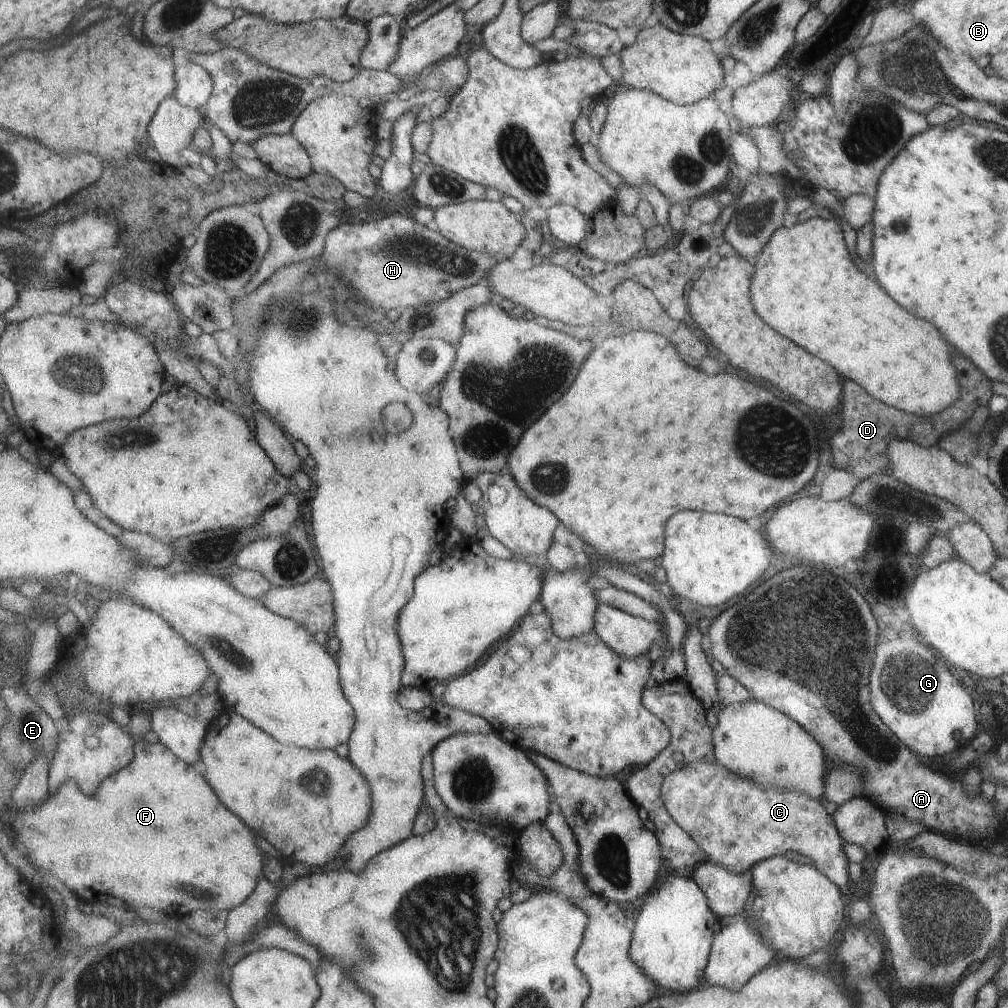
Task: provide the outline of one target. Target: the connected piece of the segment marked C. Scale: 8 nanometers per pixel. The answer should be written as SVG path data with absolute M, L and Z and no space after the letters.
M707 759L695 761L670 774L662 784L662 796L676 823L697 841L698 847L708 856L706 860L725 865L732 873L743 872L760 860L783 855L789 850L809 857L810 865L837 888L843 888L847 884L848 861L842 849L843 842L837 834L831 815L824 809L824 801L810 799L801 793L781 792L771 788L761 790L749 780L733 776L715 760Z

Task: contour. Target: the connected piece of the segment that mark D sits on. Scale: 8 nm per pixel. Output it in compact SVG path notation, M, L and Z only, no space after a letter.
M957 350L953 352L951 362L953 368L959 371L957 380L962 384L958 390L958 397L953 404L931 416L913 416L905 411L901 412L896 408L875 402L857 384L853 384L851 380L843 380L840 402L836 410L840 413L841 428L837 428L836 434L832 436L828 444L829 452L831 452L829 464L832 468L843 469L849 473L849 476L856 477L857 481L861 481L862 477L885 473L888 470L886 448L889 441L893 439L909 441L928 449L935 446L941 436L945 436L951 430L961 428L976 408L985 407L989 397L993 394L990 389L991 382Z

